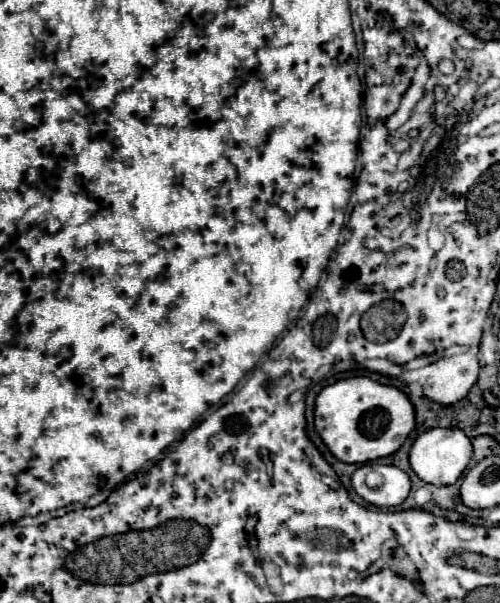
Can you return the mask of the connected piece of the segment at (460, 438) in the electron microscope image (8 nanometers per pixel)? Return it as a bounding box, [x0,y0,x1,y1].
[410,428,472,486]

